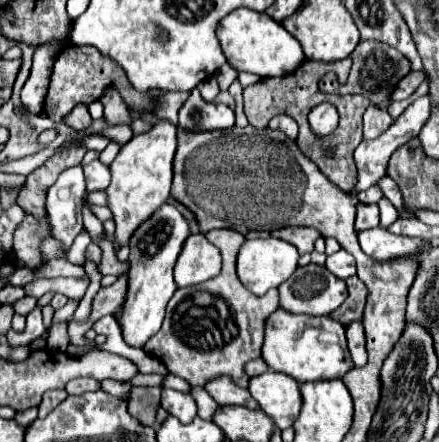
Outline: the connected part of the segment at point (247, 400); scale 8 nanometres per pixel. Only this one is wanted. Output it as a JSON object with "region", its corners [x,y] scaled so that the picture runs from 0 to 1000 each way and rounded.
{"region":[[[503,851],[503,855],[472,864],[467,882],[503,919],[508,914],[540,914],[540,919],[558,919],[558,923],[572,923],[572,928],[590,923],[590,914],[576,905],[576,896],[558,878],[535,873],[522,851]]]}

